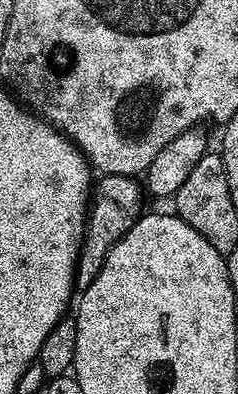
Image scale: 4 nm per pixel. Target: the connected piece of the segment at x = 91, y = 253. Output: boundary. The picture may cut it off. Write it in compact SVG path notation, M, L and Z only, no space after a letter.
M123 174L102 175L101 181L94 183L91 188L91 199L89 201L89 210L85 218L85 237L81 239L81 252L77 256L77 278L75 281L78 289L84 290L91 286L95 274L103 266L107 254L135 226L137 219L143 215L141 203L147 200L146 193L143 191L143 184L140 179Z

